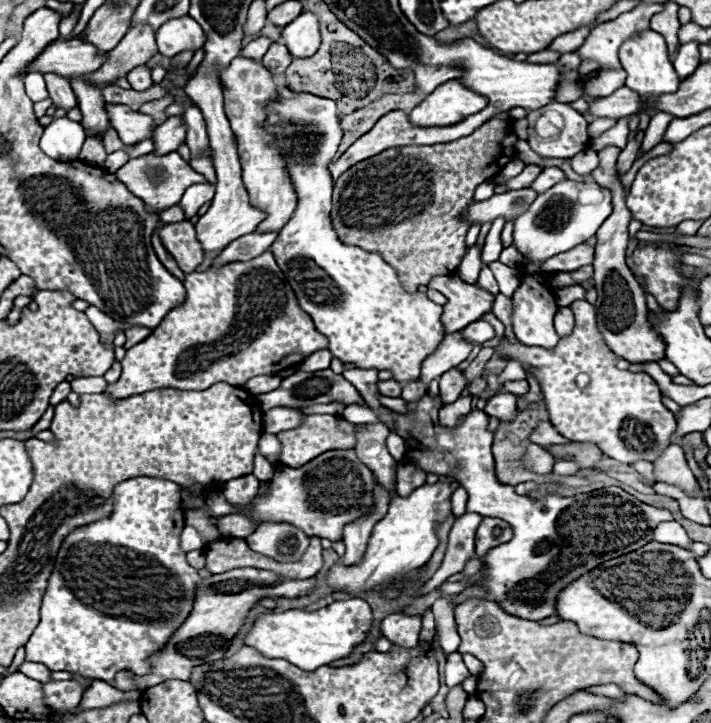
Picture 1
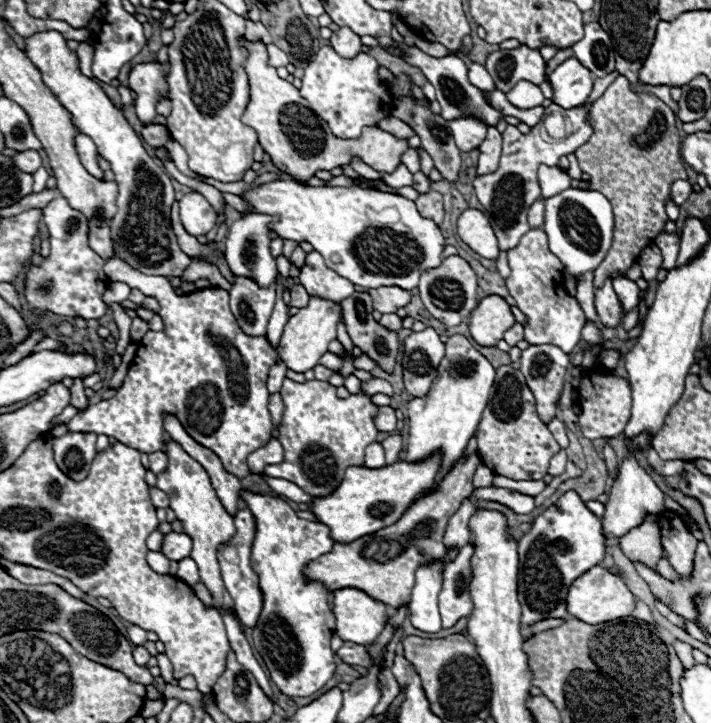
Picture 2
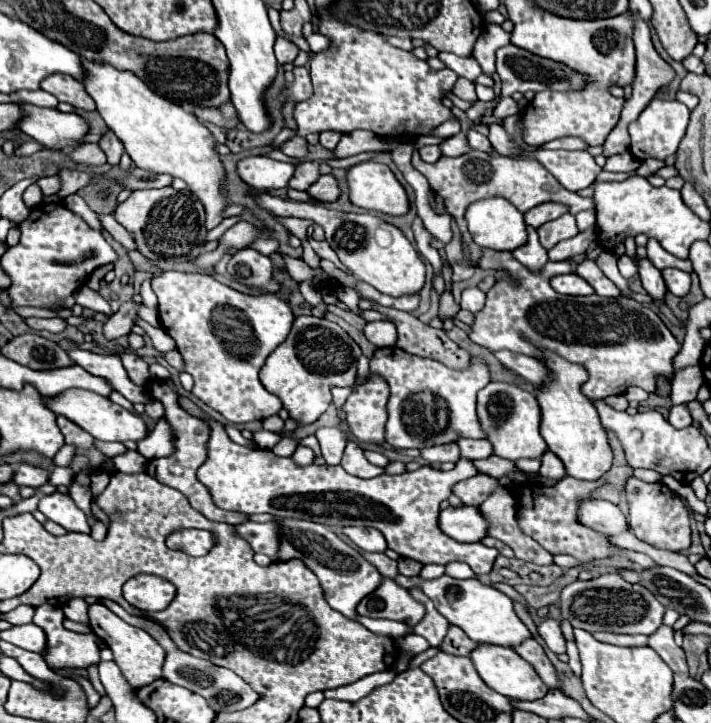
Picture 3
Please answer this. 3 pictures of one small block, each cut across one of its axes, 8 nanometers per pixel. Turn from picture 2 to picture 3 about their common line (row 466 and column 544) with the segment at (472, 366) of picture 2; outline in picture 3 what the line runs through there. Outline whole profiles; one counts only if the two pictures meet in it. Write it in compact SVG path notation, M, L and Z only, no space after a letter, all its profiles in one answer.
M490 382L478 392L478 418L494 444L494 454L506 460L540 458L546 452L546 442L540 436L540 408L534 394L510 382Z

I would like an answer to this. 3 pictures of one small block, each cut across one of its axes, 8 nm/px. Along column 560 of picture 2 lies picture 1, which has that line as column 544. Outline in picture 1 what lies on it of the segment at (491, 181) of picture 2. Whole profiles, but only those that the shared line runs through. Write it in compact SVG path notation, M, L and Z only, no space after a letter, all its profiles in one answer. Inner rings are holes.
M552 102L552 104L548 104L548 106L540 108L540 110L532 110L532 112L528 112L528 124L530 124L530 128L528 128L528 144L540 156L546 156L546 158L570 158L570 156L574 156L574 154L588 148L588 140L590 140L588 122L570 104ZM548 110L556 110L564 118L564 128L552 138L540 138L534 132L534 124Z

